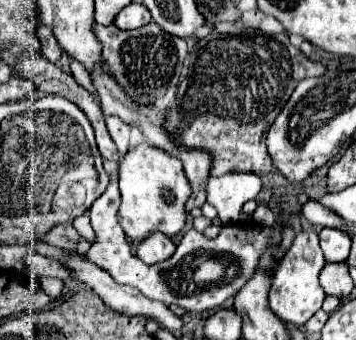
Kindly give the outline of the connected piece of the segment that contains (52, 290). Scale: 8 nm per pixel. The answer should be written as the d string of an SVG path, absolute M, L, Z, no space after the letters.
M49 277L39 279L39 281L41 281L41 289L43 289L51 299L57 299L57 297L59 297L59 293L61 293L61 289L63 289L63 281L59 281L59 279L49 279Z

